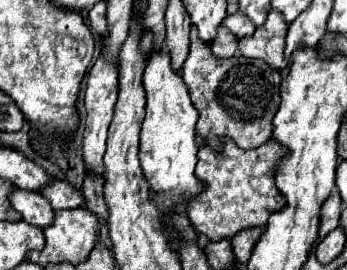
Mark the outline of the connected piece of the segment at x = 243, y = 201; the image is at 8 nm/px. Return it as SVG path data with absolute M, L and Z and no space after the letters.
M225 139L221 153L215 153L207 145L199 147L199 163L195 175L207 181L207 193L203 193L203 197L195 197L195 201L187 205L187 217L191 219L197 233L211 241L221 241L235 237L243 229L265 227L269 215L285 207L285 197L275 185L277 163L285 155L287 151L275 139L263 145L263 149L249 151L237 147L231 139Z

